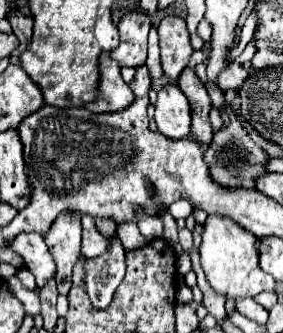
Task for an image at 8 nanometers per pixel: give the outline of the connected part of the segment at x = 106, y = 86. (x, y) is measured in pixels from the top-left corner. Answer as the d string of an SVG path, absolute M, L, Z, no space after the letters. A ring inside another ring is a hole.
M100 54L100 80L98 80L98 98L84 107L92 113L117 112L124 110L132 100L134 94L128 84L120 76L120 66L110 64L110 54ZM122 102L122 108L120 108Z

